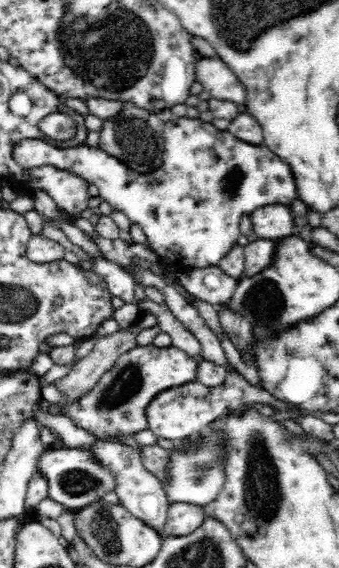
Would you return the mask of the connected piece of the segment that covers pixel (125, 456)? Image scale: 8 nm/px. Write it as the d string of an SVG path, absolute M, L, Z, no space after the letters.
M105 440L97 441L93 447L87 447L103 464L116 473L117 478L117 495L120 503L129 513L150 525L159 534L162 540L169 535L165 532L165 524L168 515L170 503L166 498L164 489L160 484L159 478L147 472L140 458L140 450L135 447L119 444L114 442L106 442Z

